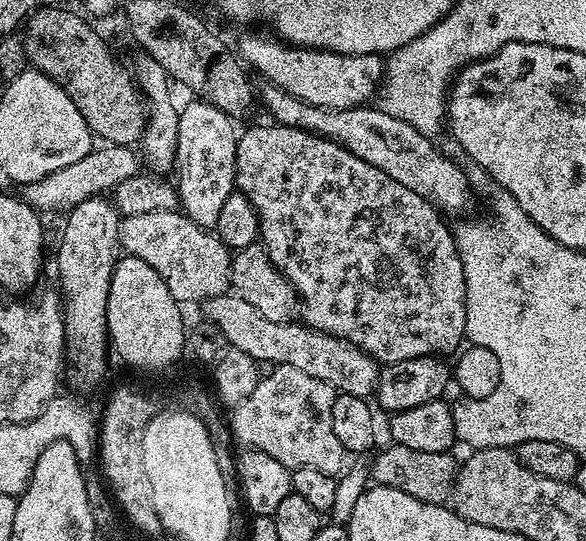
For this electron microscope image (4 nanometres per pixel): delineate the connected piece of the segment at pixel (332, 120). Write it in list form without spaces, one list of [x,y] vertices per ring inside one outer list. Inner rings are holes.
[[[265,85],[262,91],[260,88],[259,99],[265,102],[266,109],[277,118],[274,120],[280,126],[298,127],[312,135],[322,135],[335,141],[340,147],[355,153],[355,157],[367,161],[367,165],[375,165],[375,169],[383,169],[383,173],[395,177],[399,185],[407,185],[407,189],[419,193],[419,197],[432,203],[446,216],[467,210],[473,199],[464,169],[455,160],[448,159],[433,144],[436,142],[430,136],[419,133],[419,129],[415,129],[415,125],[407,125],[407,121],[399,121],[399,117],[391,117],[391,113],[383,113],[380,106],[362,105],[347,109],[320,107],[272,85]]]

